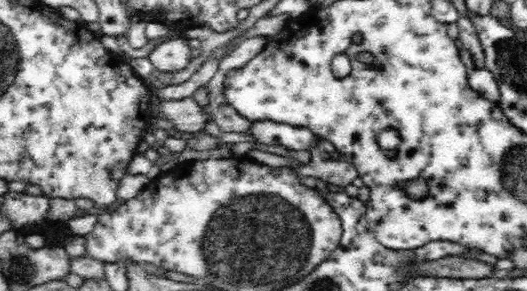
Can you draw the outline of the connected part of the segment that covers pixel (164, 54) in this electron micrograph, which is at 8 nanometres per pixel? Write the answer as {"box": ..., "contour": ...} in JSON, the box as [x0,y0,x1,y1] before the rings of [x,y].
{"box":[148,37,191,72],"contour":[[[188,37],[171,38],[165,43],[157,44],[148,55],[148,60],[159,72],[176,72],[187,67],[191,57]]]}

